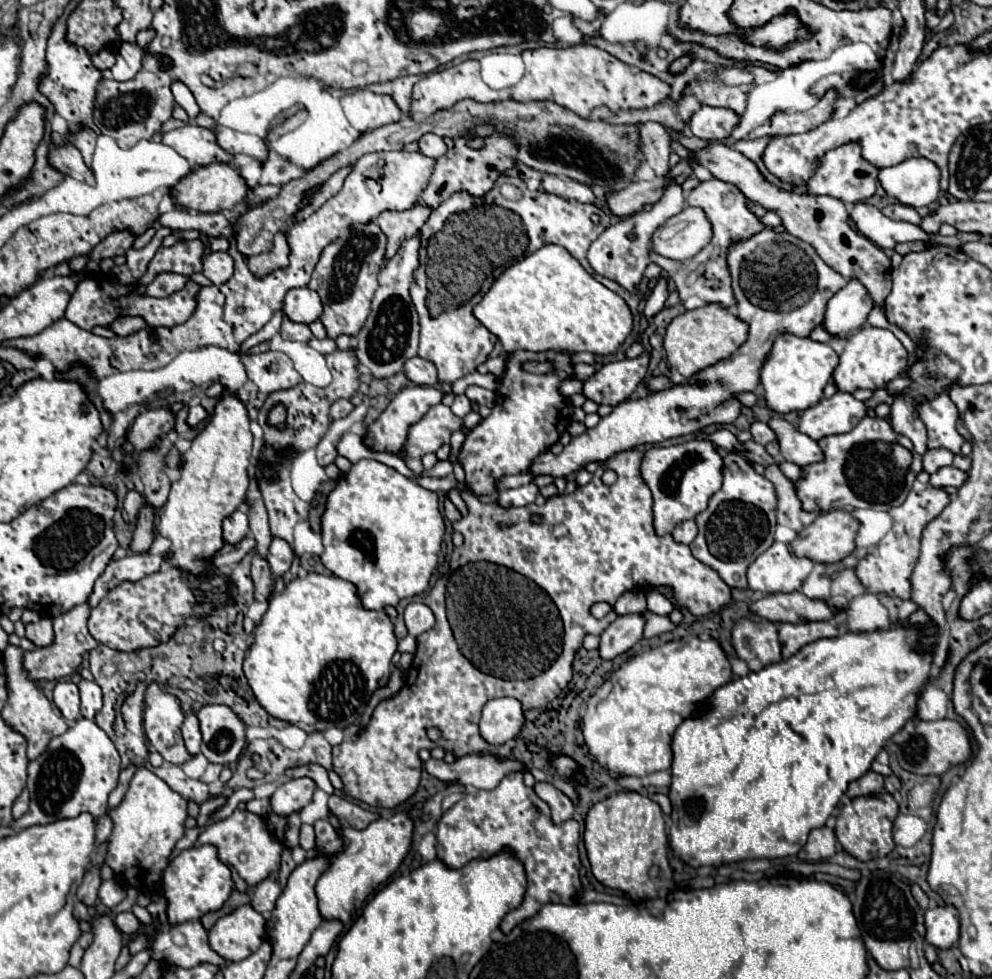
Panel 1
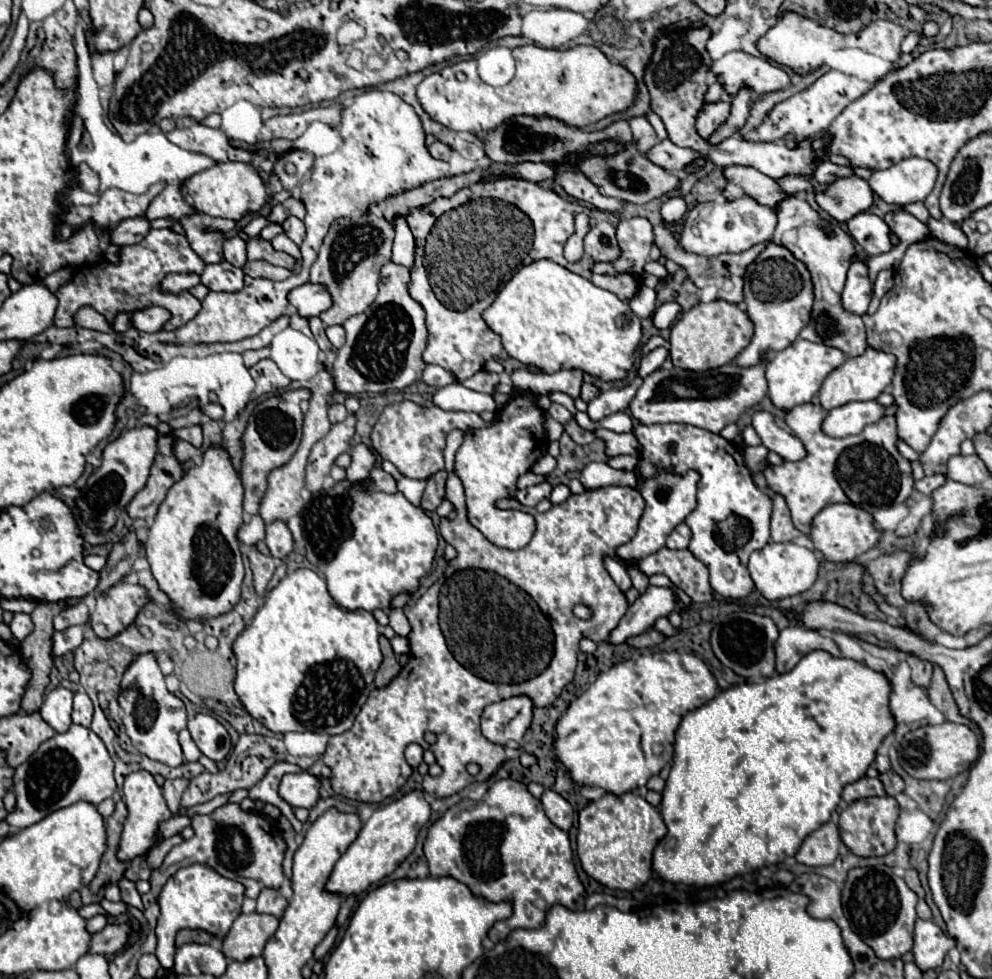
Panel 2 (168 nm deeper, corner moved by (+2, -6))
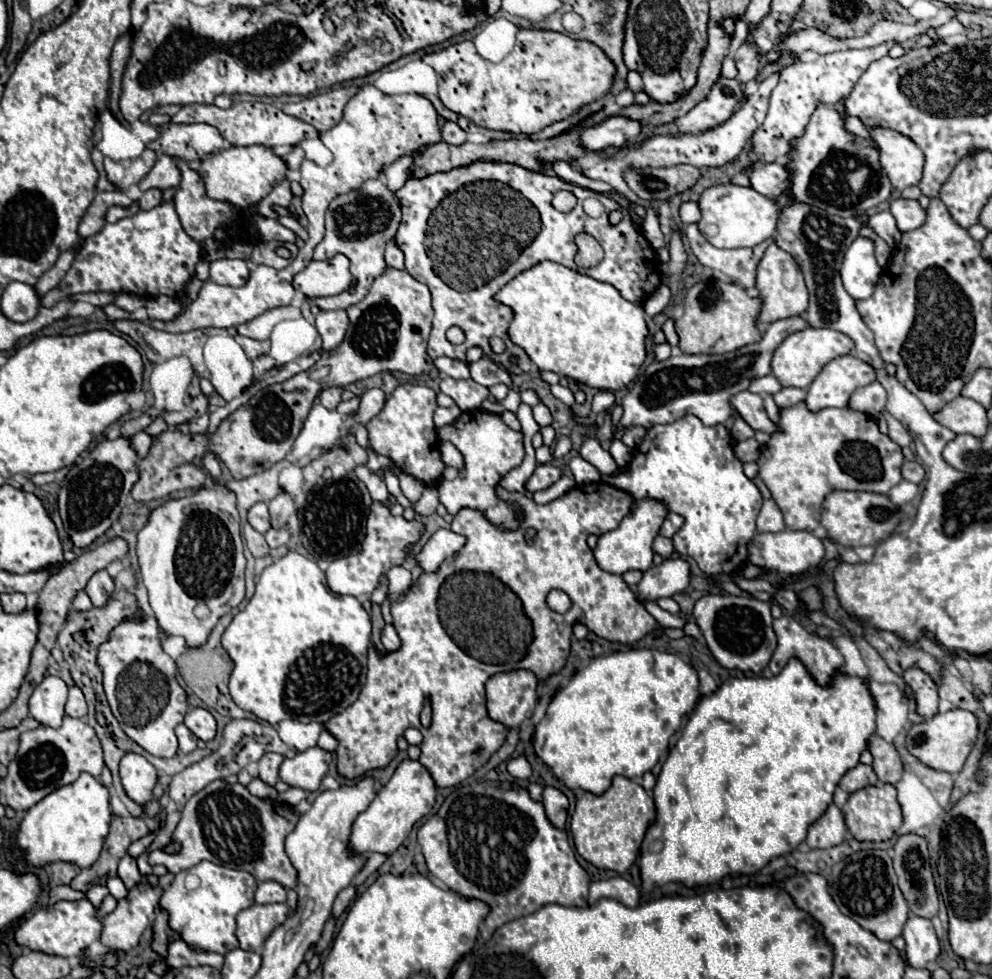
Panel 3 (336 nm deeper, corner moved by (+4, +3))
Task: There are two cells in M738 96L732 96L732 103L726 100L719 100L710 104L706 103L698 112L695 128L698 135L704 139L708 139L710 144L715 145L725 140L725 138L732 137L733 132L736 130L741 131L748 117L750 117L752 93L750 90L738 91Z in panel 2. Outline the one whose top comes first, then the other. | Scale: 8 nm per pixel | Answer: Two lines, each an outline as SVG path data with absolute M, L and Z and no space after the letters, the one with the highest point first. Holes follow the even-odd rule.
M746 89L737 93L738 96L731 95L732 103L728 119L712 133L710 138L707 138L710 144L719 144L725 138L732 137L733 132L736 130L741 131L743 126L746 125L746 121L750 117L751 102L753 102L752 93Z
M719 100L710 104L706 103L698 112L695 128L698 135L707 139L712 133L728 119L731 103L726 100Z

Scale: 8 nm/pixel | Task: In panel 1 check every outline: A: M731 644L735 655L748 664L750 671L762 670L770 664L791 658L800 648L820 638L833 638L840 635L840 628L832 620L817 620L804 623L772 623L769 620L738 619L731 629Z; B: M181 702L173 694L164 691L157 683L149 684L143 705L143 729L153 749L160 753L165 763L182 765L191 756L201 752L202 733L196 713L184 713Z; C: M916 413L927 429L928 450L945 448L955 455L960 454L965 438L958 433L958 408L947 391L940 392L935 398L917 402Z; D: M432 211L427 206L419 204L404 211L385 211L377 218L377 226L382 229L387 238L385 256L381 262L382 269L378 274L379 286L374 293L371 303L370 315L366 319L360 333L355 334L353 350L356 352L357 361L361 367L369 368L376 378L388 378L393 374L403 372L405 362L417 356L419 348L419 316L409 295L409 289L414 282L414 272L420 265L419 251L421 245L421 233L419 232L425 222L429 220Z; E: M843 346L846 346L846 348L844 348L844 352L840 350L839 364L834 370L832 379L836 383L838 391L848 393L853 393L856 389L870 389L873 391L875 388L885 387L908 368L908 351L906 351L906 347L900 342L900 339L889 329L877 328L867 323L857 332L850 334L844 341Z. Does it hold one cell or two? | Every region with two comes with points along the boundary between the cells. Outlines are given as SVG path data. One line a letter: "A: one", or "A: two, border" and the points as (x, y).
A: two, border (778, 624), (776, 629), (780, 655), (783, 658)
B: two, border (185, 713), (180, 726), (180, 732), (184, 746), (191, 755)
C: one
D: two, border (418, 232), (408, 237), (382, 267)
E: one

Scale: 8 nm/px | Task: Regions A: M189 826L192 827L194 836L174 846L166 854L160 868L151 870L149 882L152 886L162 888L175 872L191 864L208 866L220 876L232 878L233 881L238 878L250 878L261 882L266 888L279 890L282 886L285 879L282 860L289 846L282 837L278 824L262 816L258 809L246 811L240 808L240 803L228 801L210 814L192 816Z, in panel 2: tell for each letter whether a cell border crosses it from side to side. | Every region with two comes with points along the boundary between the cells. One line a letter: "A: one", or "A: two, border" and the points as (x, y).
A: one

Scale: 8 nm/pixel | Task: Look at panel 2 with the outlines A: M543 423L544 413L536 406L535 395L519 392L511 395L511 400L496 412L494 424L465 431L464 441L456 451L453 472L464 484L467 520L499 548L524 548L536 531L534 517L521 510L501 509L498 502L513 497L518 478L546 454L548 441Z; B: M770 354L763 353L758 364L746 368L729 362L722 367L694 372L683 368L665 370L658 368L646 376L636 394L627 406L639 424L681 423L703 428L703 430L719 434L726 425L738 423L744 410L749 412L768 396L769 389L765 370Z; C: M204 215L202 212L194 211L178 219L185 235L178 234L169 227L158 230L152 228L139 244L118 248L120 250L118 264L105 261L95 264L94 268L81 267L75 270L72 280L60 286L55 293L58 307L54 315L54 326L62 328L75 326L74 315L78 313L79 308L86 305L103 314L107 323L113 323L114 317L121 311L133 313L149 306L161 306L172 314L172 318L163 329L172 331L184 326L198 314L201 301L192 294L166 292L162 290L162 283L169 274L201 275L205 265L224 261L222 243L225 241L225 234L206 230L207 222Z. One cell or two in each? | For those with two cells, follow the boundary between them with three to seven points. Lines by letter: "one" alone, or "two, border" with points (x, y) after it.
A: one
B: one
C: two, border (185, 234), (189, 246), (205, 264)

